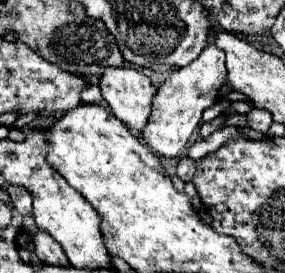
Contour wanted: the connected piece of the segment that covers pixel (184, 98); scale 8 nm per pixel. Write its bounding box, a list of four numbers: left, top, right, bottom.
[143,43,225,159]

